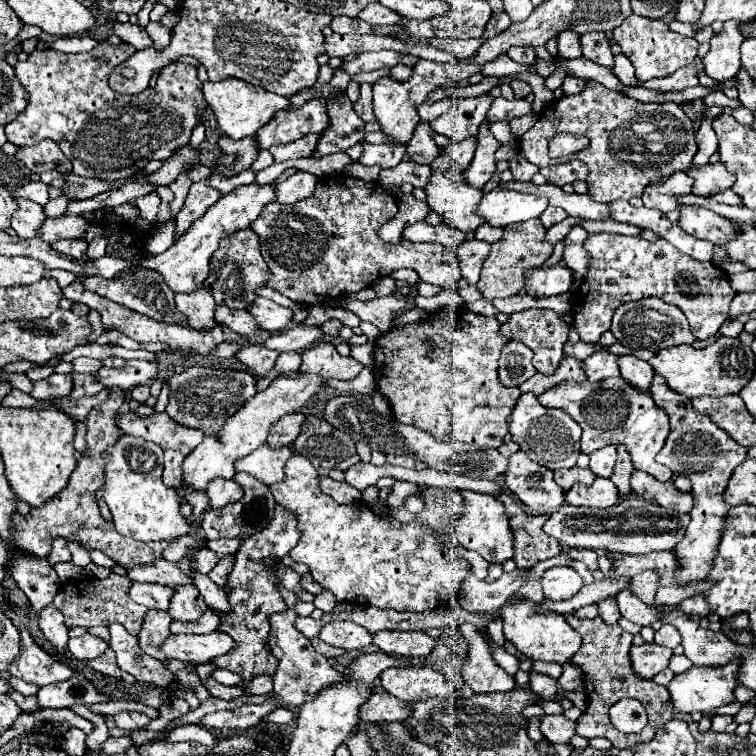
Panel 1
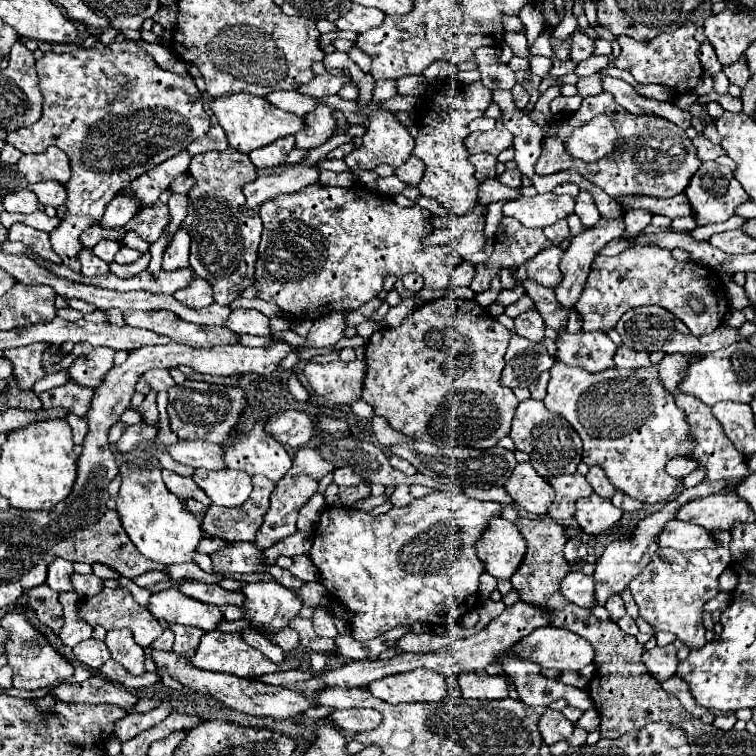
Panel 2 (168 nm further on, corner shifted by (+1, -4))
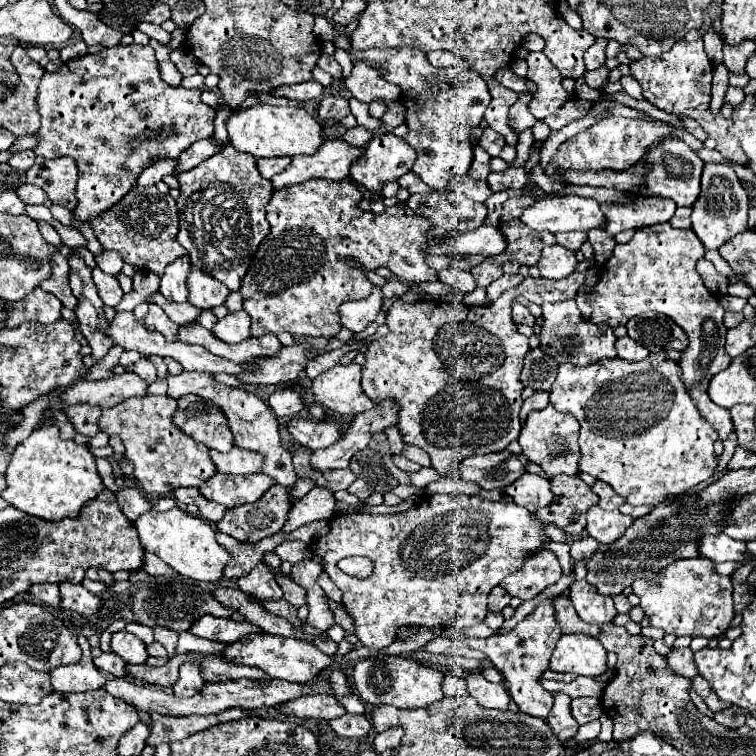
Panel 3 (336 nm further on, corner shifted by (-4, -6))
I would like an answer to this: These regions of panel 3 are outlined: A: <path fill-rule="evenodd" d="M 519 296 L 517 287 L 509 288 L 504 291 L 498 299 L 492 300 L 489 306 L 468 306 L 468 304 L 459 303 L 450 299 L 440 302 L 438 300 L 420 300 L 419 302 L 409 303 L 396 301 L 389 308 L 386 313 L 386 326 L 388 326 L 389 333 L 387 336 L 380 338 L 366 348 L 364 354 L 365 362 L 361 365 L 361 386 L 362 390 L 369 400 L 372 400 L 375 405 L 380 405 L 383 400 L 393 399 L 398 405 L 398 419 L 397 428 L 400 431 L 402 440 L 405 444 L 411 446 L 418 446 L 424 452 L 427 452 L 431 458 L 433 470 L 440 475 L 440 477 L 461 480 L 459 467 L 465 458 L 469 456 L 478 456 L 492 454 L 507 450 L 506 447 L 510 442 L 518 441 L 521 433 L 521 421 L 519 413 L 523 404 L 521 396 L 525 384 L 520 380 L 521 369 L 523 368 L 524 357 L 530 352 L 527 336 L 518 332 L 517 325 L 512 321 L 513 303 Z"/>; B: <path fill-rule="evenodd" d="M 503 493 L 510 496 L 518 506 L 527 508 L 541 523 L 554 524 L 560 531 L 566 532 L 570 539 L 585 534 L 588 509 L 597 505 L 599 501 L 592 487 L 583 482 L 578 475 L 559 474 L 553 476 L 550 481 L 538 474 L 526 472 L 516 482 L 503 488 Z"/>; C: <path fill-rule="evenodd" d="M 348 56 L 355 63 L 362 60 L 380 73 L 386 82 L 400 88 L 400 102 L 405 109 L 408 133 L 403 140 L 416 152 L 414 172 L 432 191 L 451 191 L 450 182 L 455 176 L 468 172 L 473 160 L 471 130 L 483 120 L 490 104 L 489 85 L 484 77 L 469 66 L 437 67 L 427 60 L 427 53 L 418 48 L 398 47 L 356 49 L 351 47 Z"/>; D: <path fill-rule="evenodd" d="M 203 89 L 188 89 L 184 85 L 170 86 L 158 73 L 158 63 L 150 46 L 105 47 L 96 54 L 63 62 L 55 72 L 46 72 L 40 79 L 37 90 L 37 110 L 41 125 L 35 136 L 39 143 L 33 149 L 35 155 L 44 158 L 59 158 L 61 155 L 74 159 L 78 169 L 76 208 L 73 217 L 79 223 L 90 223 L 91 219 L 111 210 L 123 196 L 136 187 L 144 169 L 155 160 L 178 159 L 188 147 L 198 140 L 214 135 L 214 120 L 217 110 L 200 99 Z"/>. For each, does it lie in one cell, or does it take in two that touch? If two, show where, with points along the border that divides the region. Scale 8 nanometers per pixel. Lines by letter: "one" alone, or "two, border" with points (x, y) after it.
A: one
B: two, border (551, 481), (550, 488), (553, 494), (551, 501), (532, 512)
C: one
D: one

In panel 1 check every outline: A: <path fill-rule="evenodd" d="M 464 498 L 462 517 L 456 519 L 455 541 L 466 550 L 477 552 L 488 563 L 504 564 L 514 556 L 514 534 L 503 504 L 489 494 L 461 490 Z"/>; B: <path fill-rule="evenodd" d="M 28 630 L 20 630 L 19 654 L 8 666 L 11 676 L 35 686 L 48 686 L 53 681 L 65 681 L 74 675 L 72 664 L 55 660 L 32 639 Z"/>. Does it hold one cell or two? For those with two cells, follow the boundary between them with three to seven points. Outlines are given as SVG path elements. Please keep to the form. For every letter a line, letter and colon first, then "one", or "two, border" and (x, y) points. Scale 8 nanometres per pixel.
A: one
B: one

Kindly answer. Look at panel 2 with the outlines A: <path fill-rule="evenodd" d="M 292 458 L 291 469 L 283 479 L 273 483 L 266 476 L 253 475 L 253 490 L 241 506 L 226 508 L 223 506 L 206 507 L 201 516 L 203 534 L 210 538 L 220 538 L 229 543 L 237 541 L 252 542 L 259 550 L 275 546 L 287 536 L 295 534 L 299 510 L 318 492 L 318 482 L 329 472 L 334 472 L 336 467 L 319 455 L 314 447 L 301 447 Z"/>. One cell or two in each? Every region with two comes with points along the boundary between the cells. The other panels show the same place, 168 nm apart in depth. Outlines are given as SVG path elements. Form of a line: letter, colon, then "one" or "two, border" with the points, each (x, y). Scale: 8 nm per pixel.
A: two, border (276, 483), (270, 493), (269, 505), (264, 514), (262, 524), (255, 533), (254, 542)

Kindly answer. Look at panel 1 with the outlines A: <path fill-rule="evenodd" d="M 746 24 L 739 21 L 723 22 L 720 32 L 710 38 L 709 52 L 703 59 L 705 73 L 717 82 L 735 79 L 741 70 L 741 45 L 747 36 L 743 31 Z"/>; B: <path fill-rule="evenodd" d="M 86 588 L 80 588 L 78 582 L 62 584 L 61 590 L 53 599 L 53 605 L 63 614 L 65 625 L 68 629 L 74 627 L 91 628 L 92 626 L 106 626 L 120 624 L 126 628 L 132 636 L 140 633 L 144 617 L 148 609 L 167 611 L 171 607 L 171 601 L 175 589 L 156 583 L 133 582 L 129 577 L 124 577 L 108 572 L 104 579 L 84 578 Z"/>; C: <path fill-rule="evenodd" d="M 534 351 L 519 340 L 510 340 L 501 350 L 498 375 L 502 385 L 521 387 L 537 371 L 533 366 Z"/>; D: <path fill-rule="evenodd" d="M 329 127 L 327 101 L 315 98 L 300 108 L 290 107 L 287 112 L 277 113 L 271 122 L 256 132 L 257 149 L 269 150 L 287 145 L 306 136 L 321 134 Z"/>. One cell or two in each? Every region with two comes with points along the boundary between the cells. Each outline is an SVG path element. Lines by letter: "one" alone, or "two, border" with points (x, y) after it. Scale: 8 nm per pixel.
A: one
B: two, border (133, 582), (129, 587), (128, 594), (147, 609)
C: one
D: one

